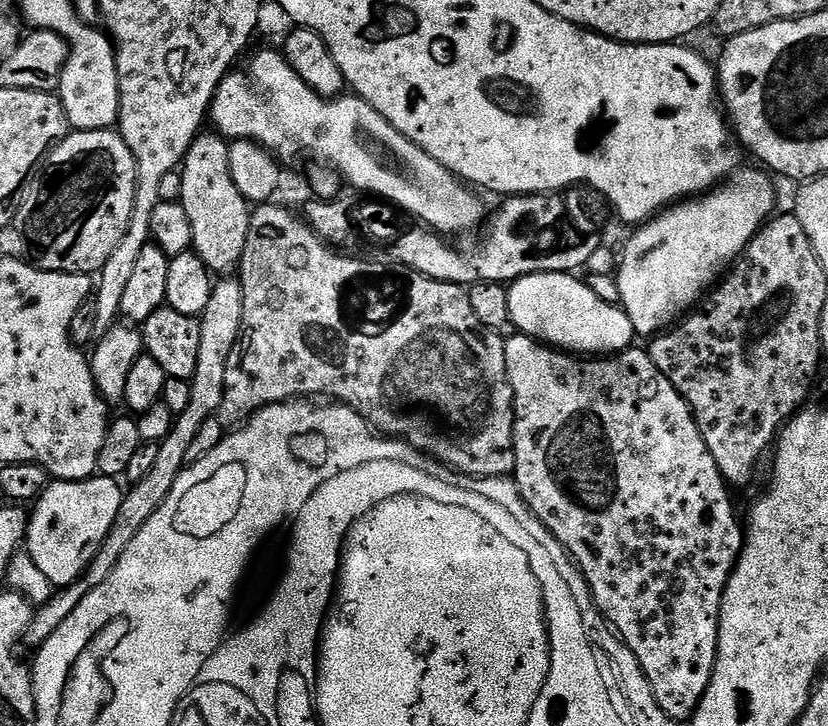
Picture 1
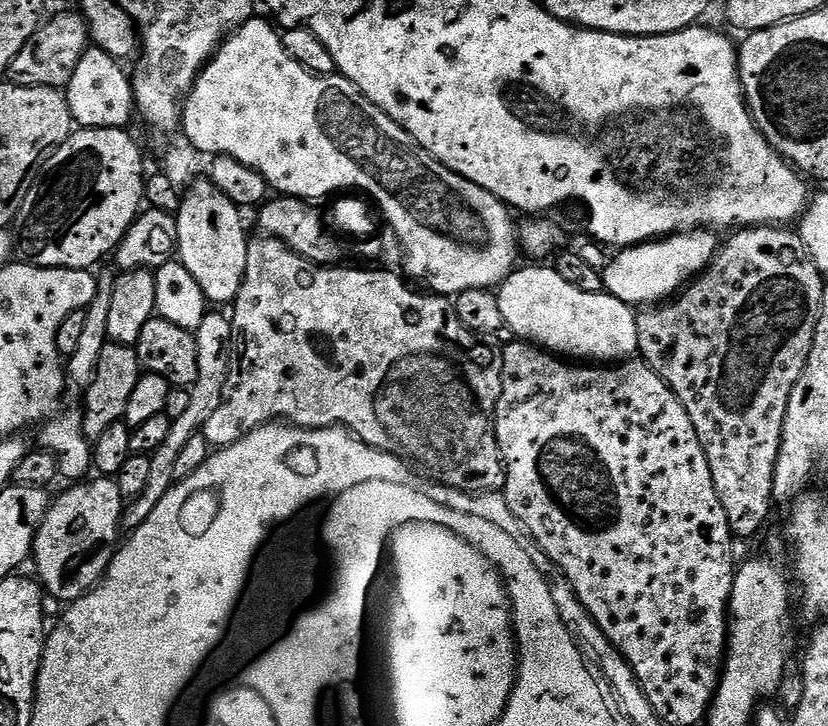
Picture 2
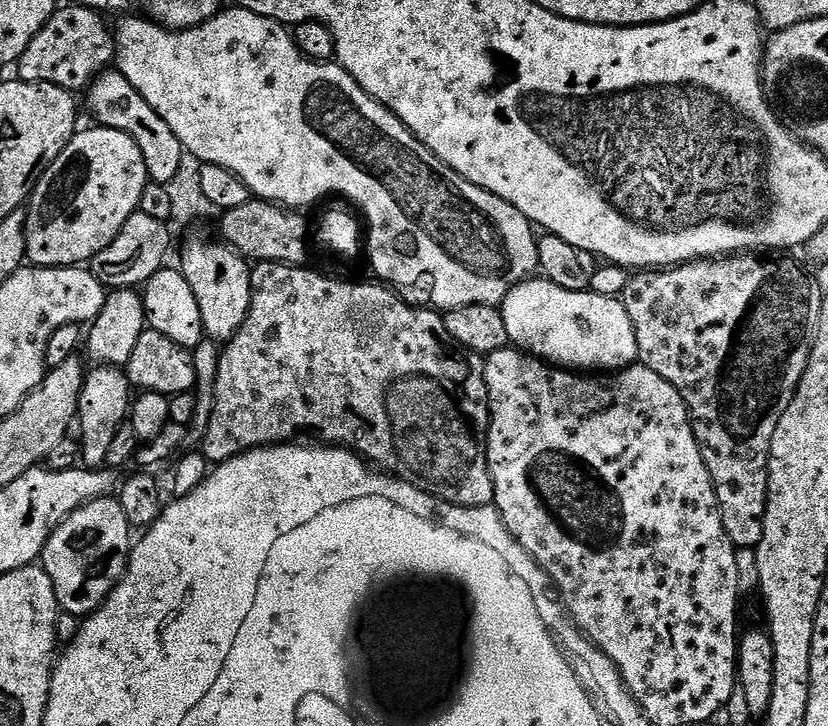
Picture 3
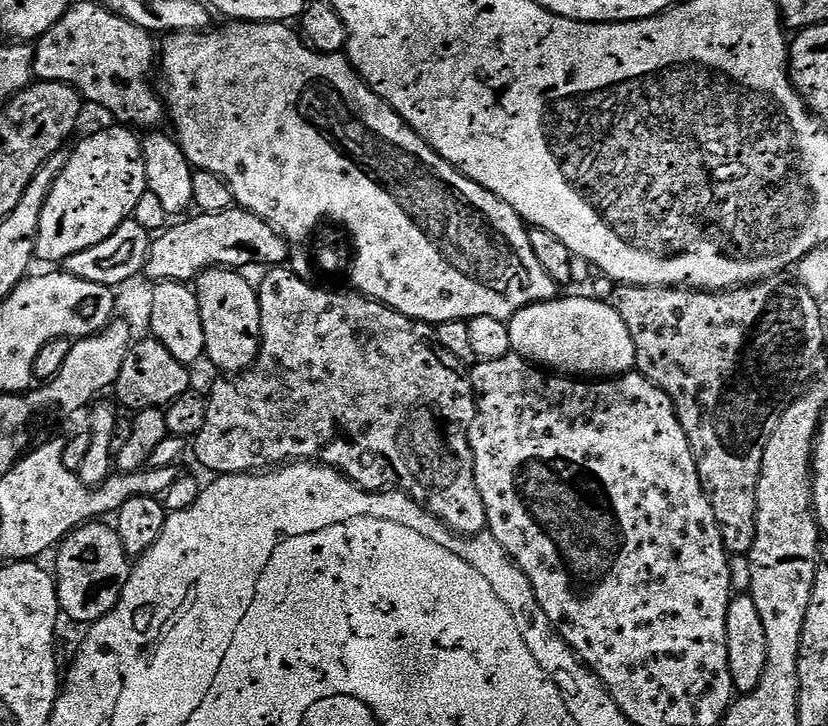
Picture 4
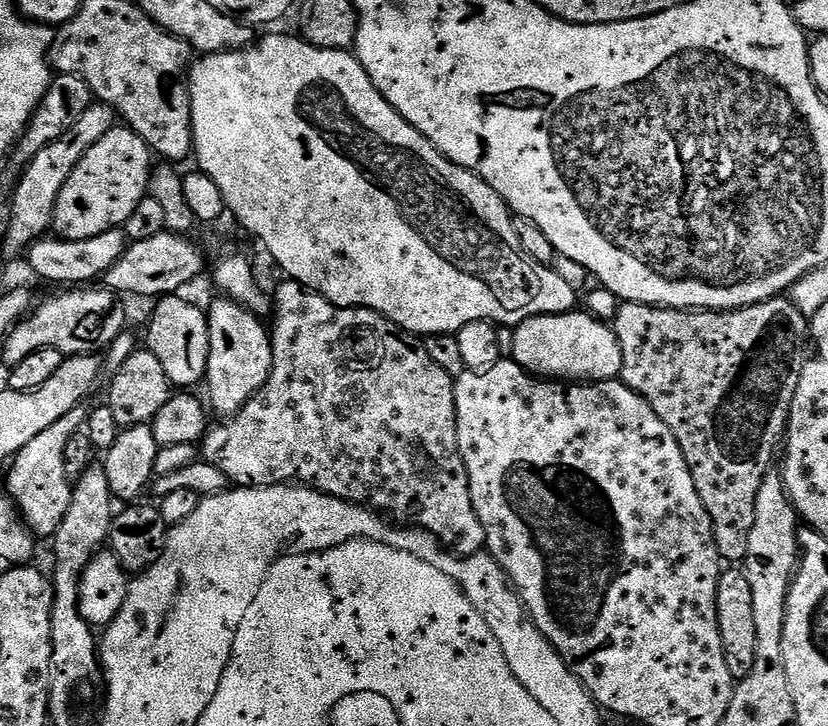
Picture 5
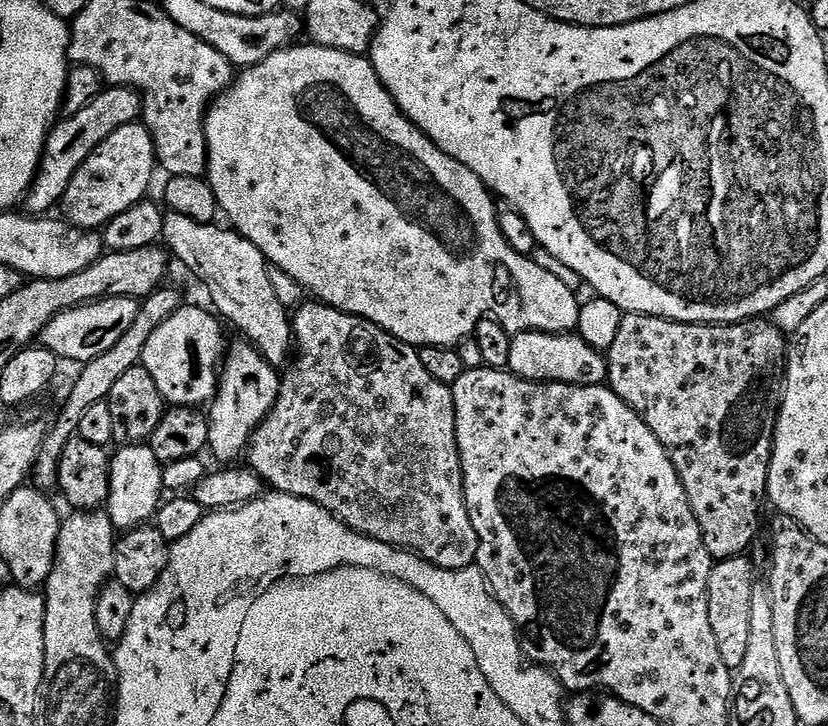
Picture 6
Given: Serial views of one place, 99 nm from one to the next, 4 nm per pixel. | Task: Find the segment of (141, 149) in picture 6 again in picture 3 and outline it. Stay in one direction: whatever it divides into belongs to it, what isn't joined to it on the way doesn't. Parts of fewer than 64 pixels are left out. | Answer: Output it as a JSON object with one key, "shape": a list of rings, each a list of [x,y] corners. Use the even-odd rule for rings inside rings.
{"shape":[[[99,126],[91,127],[86,129],[85,132],[84,129],[77,131],[76,135],[72,137],[72,141],[62,150],[62,154],[58,154],[58,158],[54,158],[52,165],[44,171],[44,177],[38,181],[36,188],[32,191],[26,205],[26,217],[24,220],[26,250],[28,251],[26,260],[29,265],[38,268],[74,268],[87,265],[99,252],[106,250],[106,246],[110,246],[110,242],[114,242],[114,238],[122,230],[122,226],[126,226],[128,219],[139,209],[142,190],[150,181],[148,179],[148,163],[144,160],[144,155],[138,146],[138,142],[134,142],[134,138],[130,138],[130,134],[126,134],[122,130]]]}

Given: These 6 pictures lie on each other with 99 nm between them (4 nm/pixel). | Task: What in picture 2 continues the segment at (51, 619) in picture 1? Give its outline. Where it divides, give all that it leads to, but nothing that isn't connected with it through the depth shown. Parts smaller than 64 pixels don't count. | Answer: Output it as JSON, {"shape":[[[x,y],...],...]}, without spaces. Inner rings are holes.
{"shape":[[[220,310],[209,311],[202,318],[202,326],[195,330],[196,345],[198,346],[198,378],[190,385],[190,406],[182,413],[182,418],[172,421],[170,434],[166,434],[166,442],[158,446],[158,450],[150,456],[150,475],[146,481],[146,490],[138,498],[127,501],[122,512],[122,524],[125,529],[131,530],[142,526],[150,514],[154,514],[154,506],[166,498],[166,494],[177,483],[174,478],[174,465],[178,463],[178,454],[186,447],[186,442],[194,438],[210,422],[210,417],[218,406],[222,406],[224,394],[230,387],[230,365],[232,362],[232,322]]]}

